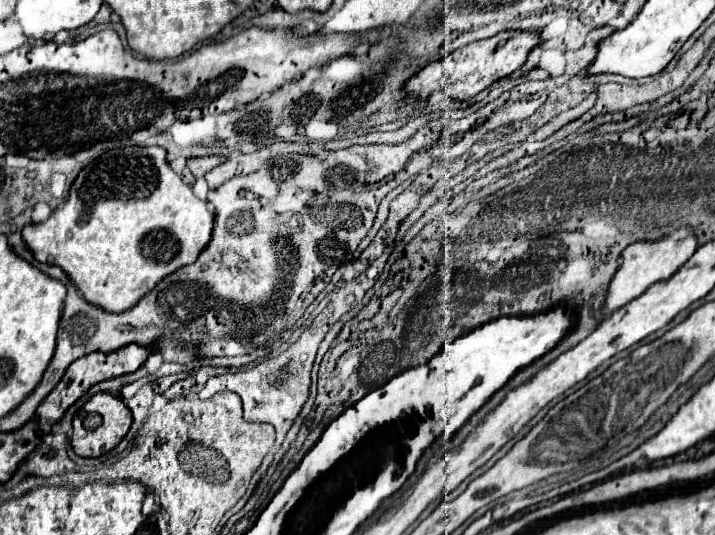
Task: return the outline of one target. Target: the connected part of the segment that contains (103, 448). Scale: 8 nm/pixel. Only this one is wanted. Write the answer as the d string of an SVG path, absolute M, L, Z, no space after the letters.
M98 392L92 396L83 407L86 416L76 416L74 418L74 432L72 432L72 448L78 456L86 456L86 458L96 458L102 456L106 452L110 452L112 448L116 448L120 444L120 440L128 434L130 424L132 424L132 414L128 410L128 406L114 394L110 392Z

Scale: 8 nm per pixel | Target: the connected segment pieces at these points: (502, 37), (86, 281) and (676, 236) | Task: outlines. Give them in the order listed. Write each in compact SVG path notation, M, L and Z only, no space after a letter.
M508 30L500 32L492 38L472 42L462 50L454 50L446 58L428 64L420 70L412 80L406 82L406 94L416 98L428 98L434 90L444 90L454 100L470 100L492 82L516 72L528 58L530 50L540 44L540 32L524 32L524 30Z
M128 146L110 150L84 166L70 188L66 204L60 204L46 222L22 228L22 238L38 262L60 266L76 284L86 302L106 312L124 312L138 304L164 276L192 264L210 242L214 214L208 202L194 196L192 188L168 166L160 146Z
M680 228L658 242L636 242L636 244L630 244L628 248L624 248L620 254L622 262L610 280L606 300L602 304L602 312L600 312L602 318L606 318L614 310L622 308L630 300L642 296L652 284L668 280L694 254L694 250L696 250L696 236L688 228Z

